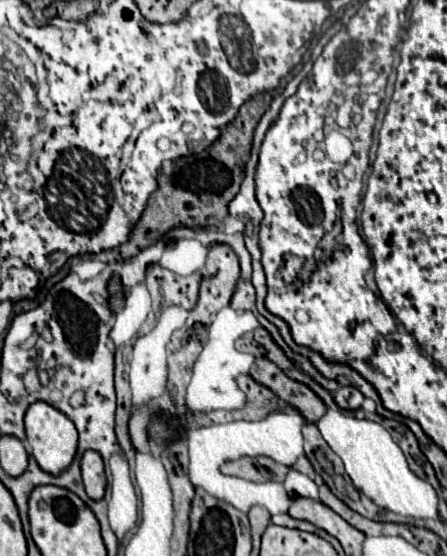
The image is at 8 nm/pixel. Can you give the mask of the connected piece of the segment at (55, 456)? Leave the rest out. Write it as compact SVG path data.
M33 402L25 412L25 430L31 454L45 472L61 474L71 464L77 450L77 430L63 412L59 412L47 402Z

